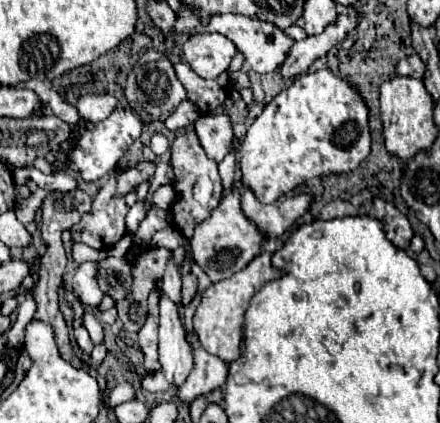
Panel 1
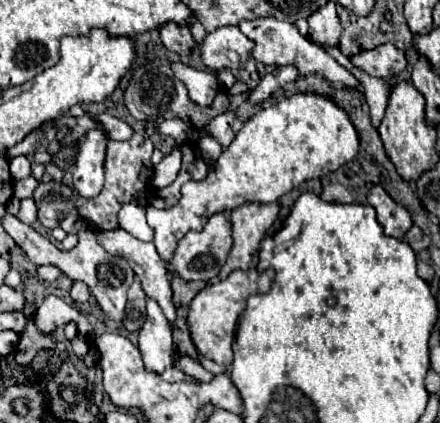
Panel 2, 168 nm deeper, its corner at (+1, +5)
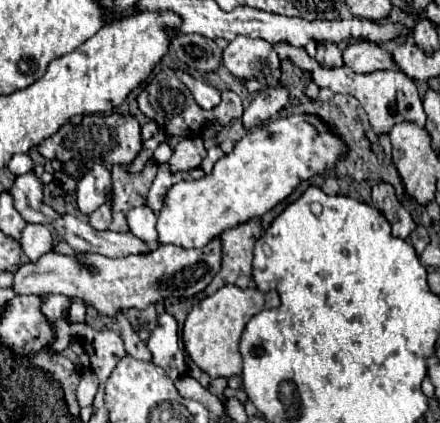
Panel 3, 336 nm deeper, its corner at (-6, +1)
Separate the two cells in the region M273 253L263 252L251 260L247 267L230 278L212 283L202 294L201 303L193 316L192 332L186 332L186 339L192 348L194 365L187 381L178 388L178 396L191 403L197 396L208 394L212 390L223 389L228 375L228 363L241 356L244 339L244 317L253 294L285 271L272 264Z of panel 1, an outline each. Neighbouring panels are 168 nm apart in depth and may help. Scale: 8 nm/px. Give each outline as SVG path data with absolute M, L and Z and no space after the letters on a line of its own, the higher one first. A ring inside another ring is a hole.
M263 252L251 260L247 267L230 276L230 278L212 283L202 294L201 303L193 316L193 329L199 337L204 350L219 356L226 363L231 363L241 356L244 339L244 317L253 294L285 271L272 264L273 253Z
M195 331L186 332L186 339L192 348L194 365L187 381L178 388L178 396L191 403L197 396L223 389L228 375L228 363L204 350Z

